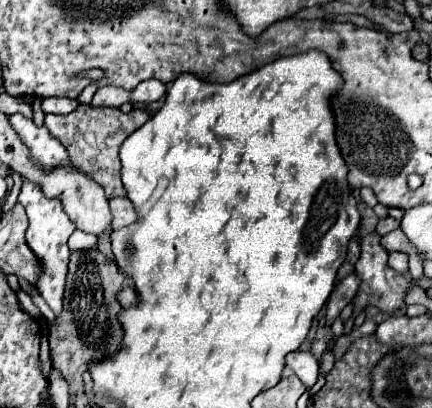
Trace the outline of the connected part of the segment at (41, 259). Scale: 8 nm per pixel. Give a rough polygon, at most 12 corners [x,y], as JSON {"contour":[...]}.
{"contour":[[23,180],[27,246],[41,266],[35,288],[63,308],[67,238],[75,230],[59,202]]}

